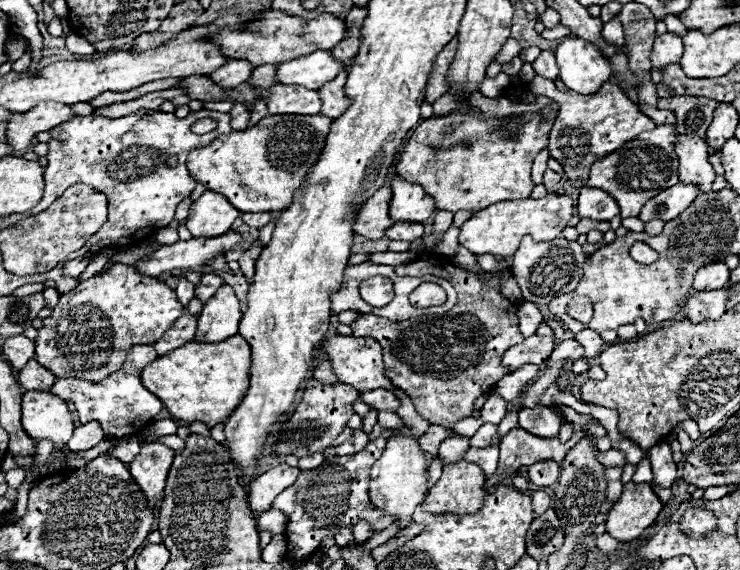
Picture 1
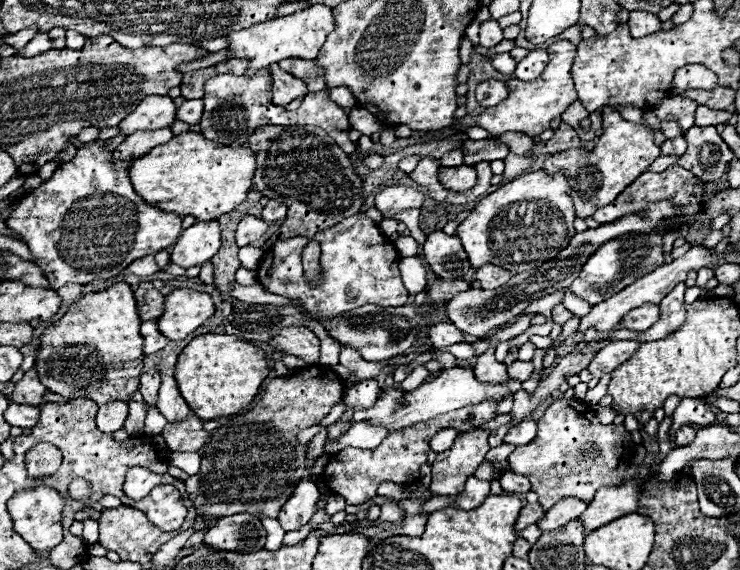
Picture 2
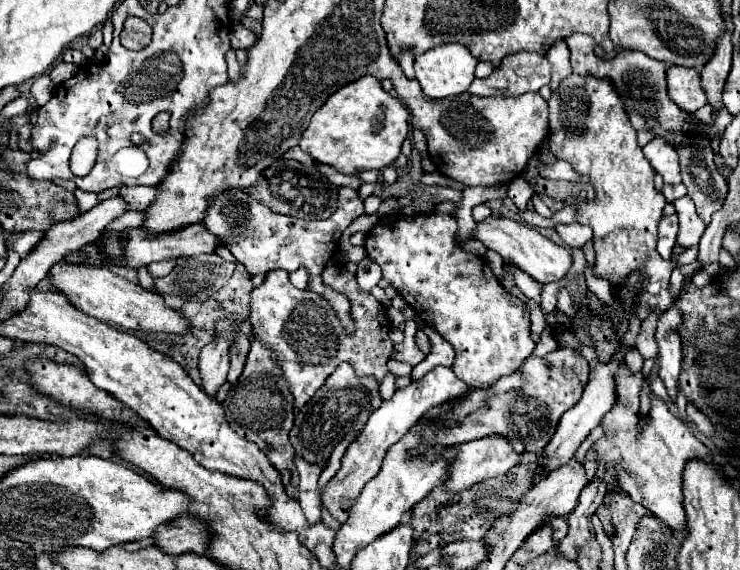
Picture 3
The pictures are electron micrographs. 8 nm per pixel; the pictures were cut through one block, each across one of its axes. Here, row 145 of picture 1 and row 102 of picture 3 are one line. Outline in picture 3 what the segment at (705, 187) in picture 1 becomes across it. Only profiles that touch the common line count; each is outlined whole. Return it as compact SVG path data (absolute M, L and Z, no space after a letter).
M670 66L666 72L668 96L684 110L696 112L706 104L706 94L700 88L700 74L694 68Z

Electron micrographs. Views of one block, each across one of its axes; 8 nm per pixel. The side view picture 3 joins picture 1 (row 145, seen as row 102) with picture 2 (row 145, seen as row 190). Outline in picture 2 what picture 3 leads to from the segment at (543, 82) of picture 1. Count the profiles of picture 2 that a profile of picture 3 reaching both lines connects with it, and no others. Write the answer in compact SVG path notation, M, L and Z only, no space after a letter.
M612 108L602 110L602 128L604 134L592 150L568 148L564 152L548 156L544 162L546 172L564 174L568 178L568 194L574 200L578 218L590 218L598 208L612 204L612 200L616 200L616 196L642 172L646 172L650 164L660 156L660 146L656 146L654 142L654 132L642 124L624 120Z

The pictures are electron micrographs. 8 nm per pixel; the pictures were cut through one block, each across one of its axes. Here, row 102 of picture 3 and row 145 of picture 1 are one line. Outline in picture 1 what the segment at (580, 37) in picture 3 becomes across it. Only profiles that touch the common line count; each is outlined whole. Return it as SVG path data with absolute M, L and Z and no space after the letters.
M660 124L650 132L642 132L616 152L596 160L590 170L588 186L596 186L606 190L612 198L616 198L620 206L622 218L634 218L644 202L648 202L656 192L678 184L678 156L674 150L676 136L672 124Z

